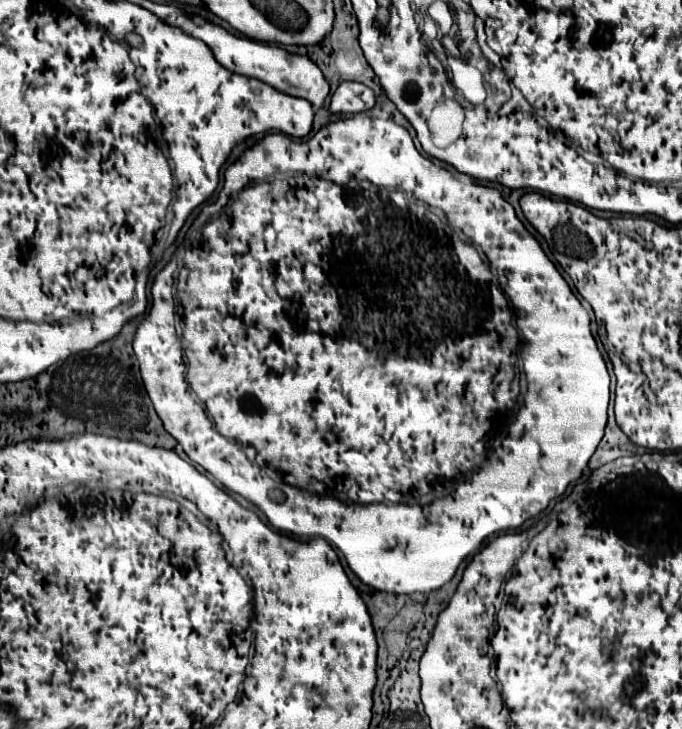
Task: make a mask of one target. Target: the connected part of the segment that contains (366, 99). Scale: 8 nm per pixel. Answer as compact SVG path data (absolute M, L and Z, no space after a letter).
M341 82L341 86L335 90L331 98L331 112L367 112L375 106L375 94L369 90L369 86L361 82Z

